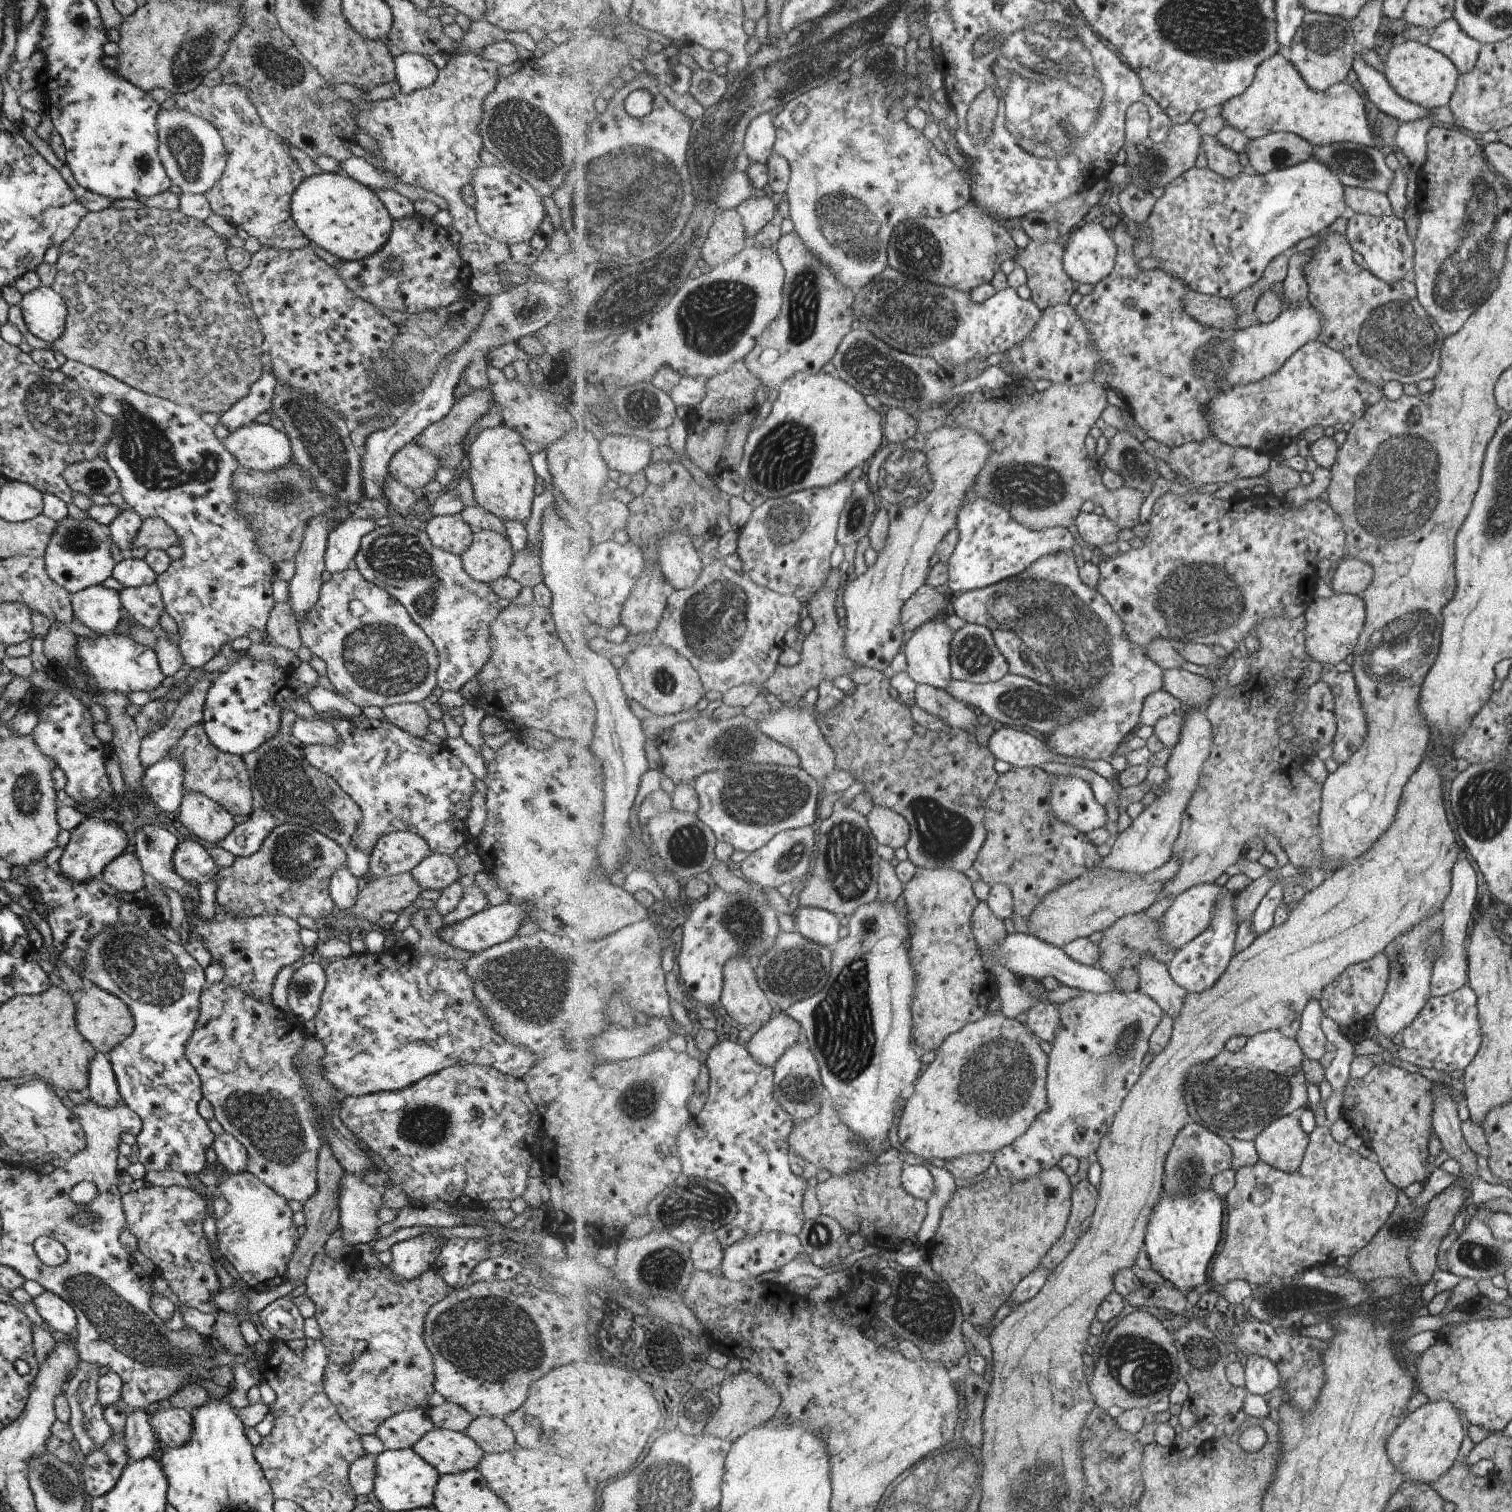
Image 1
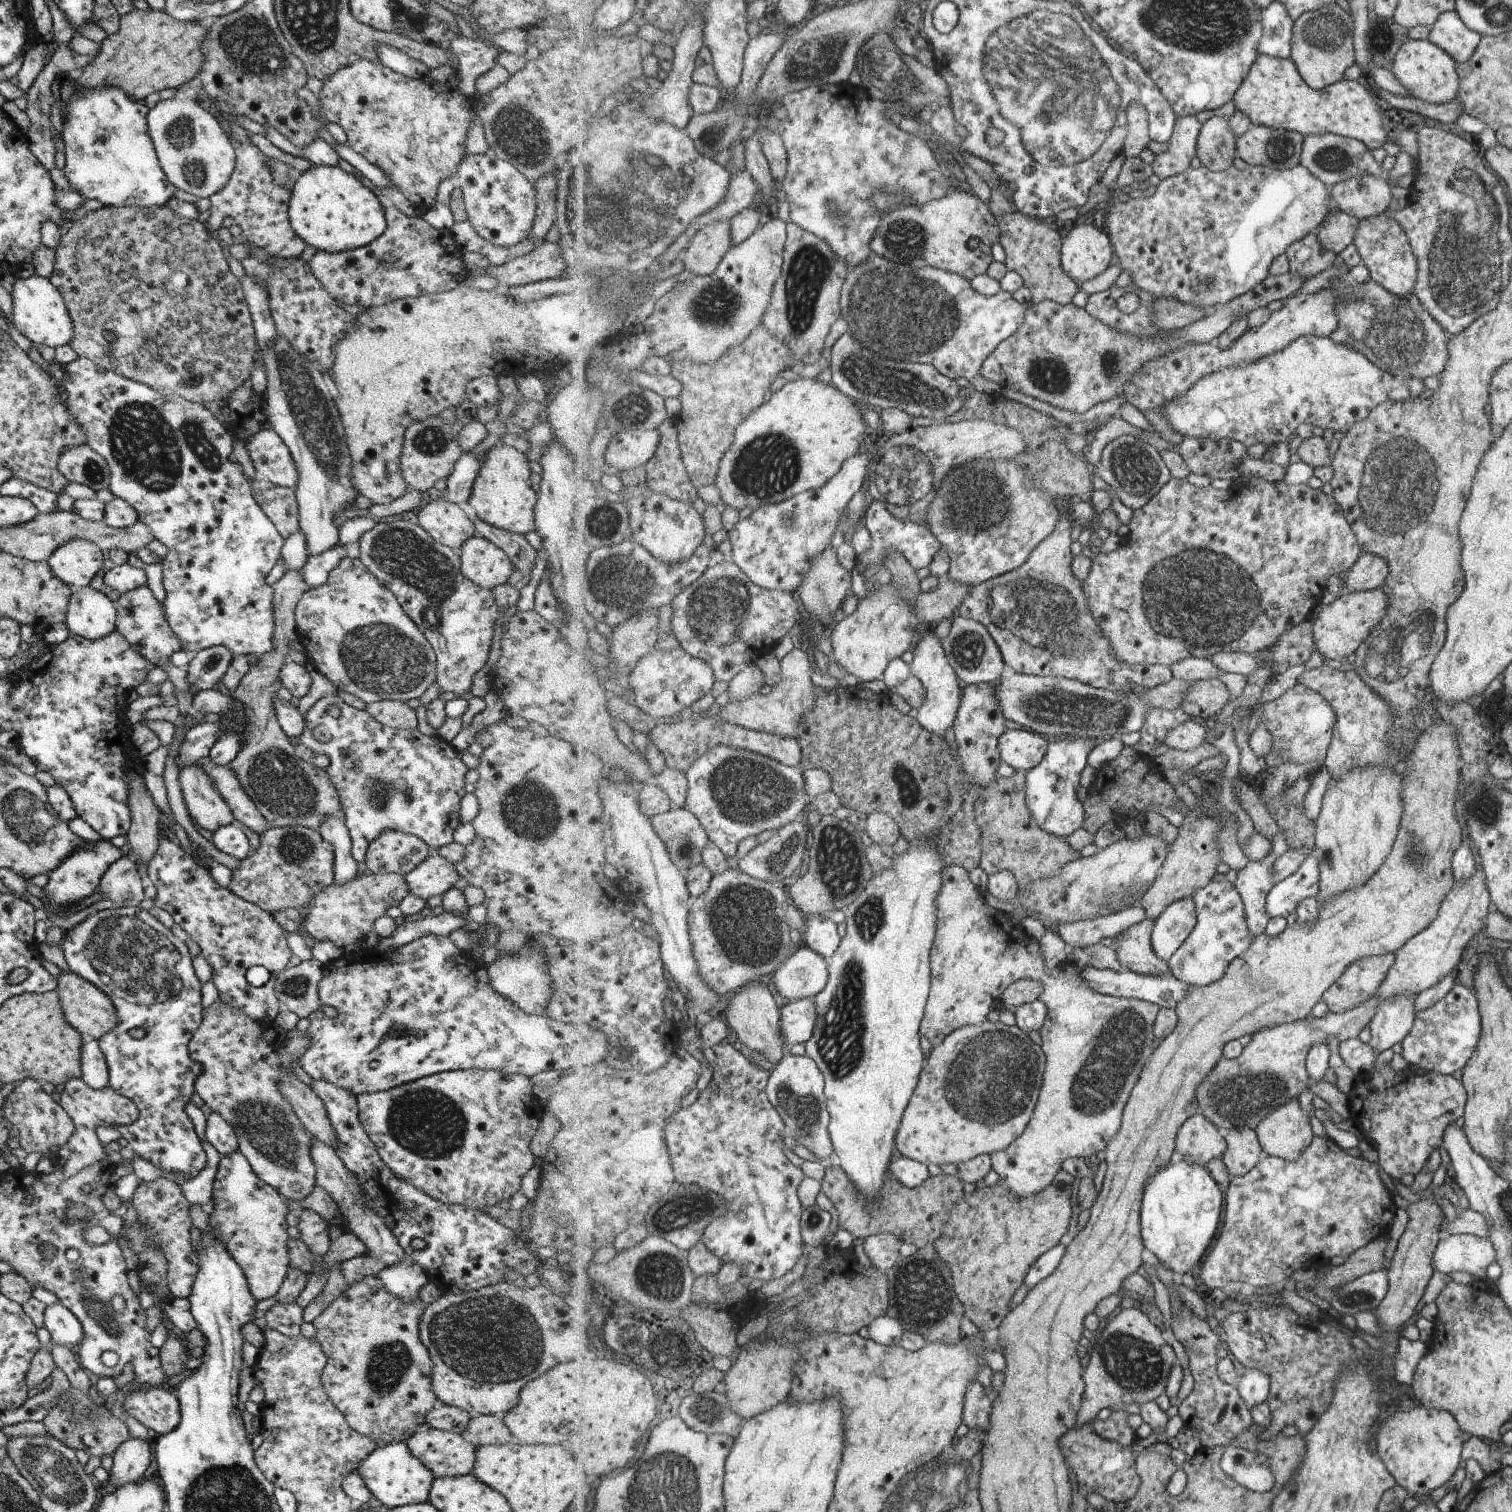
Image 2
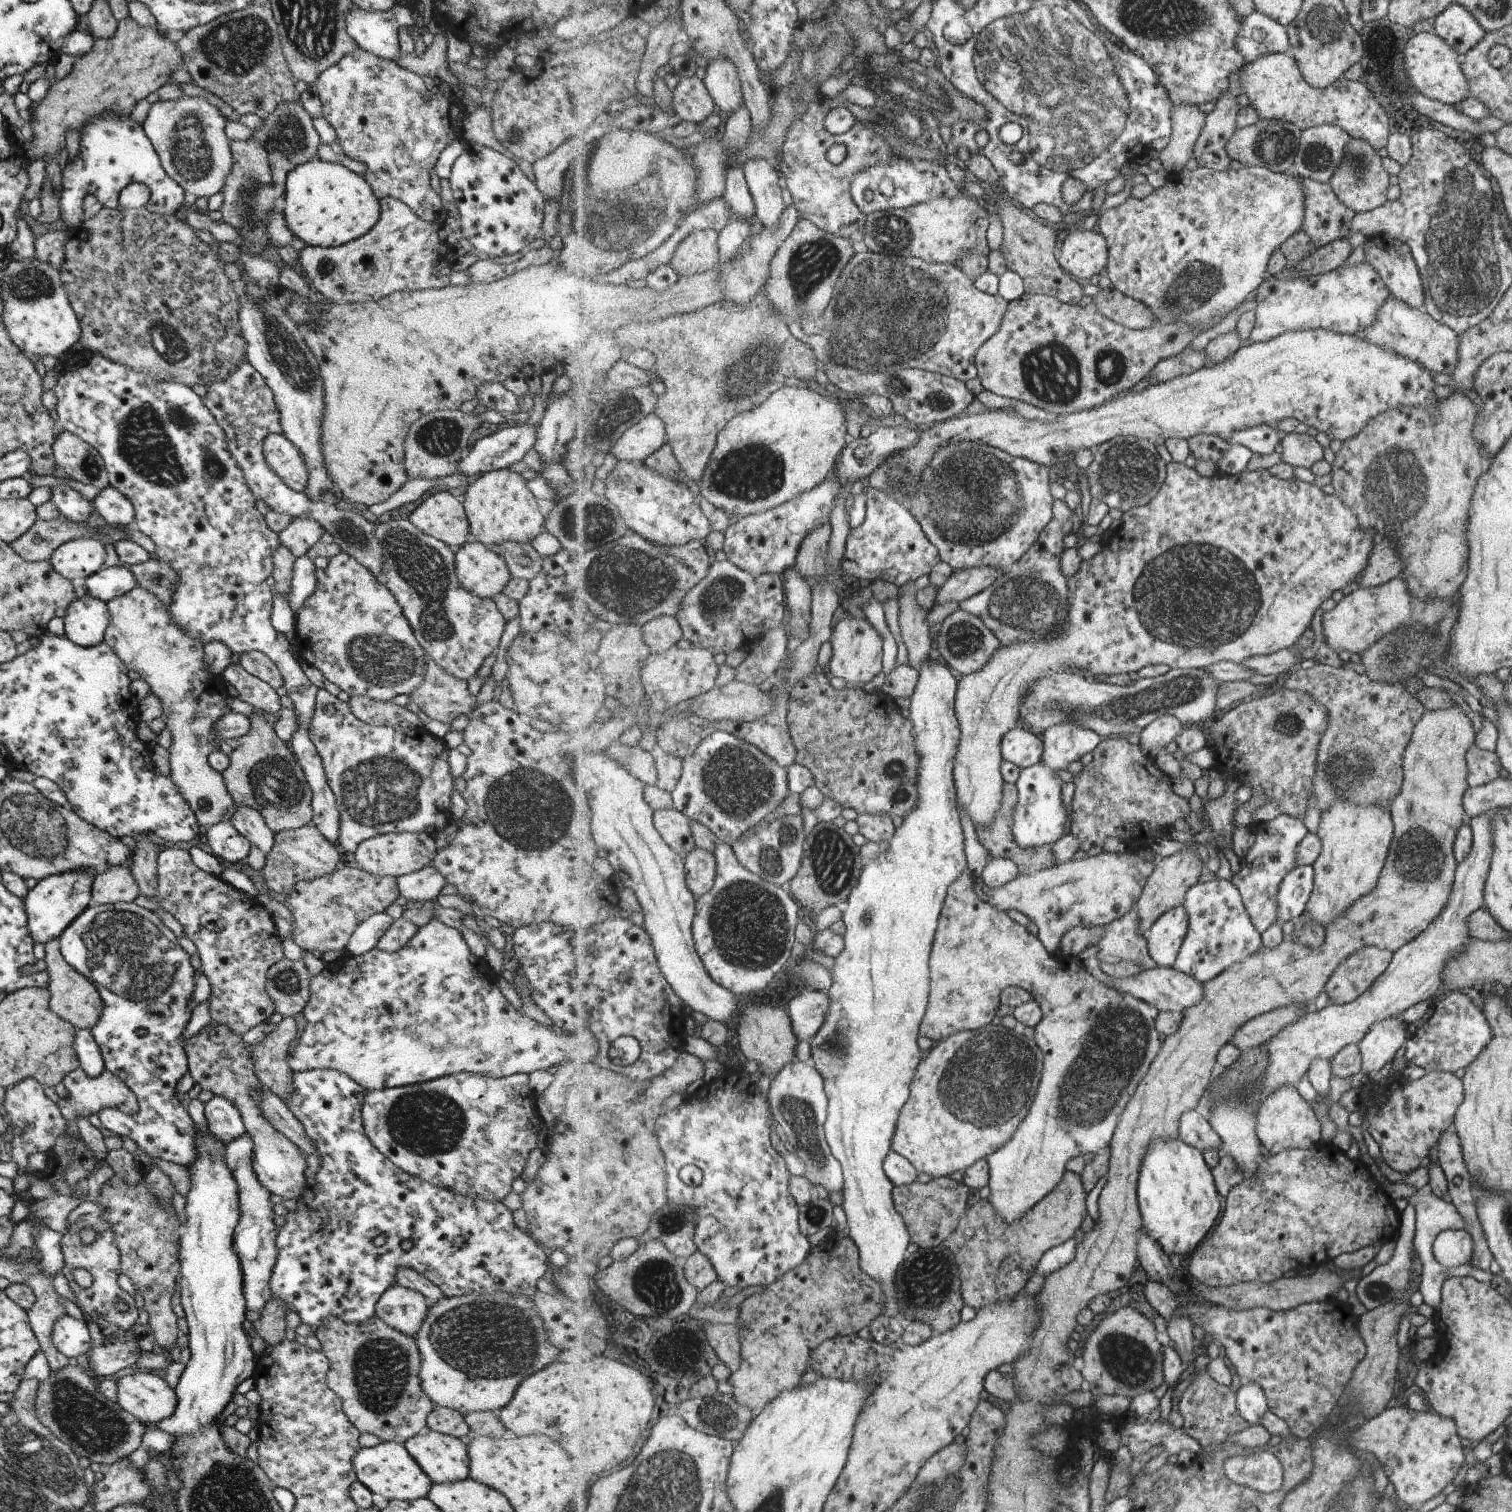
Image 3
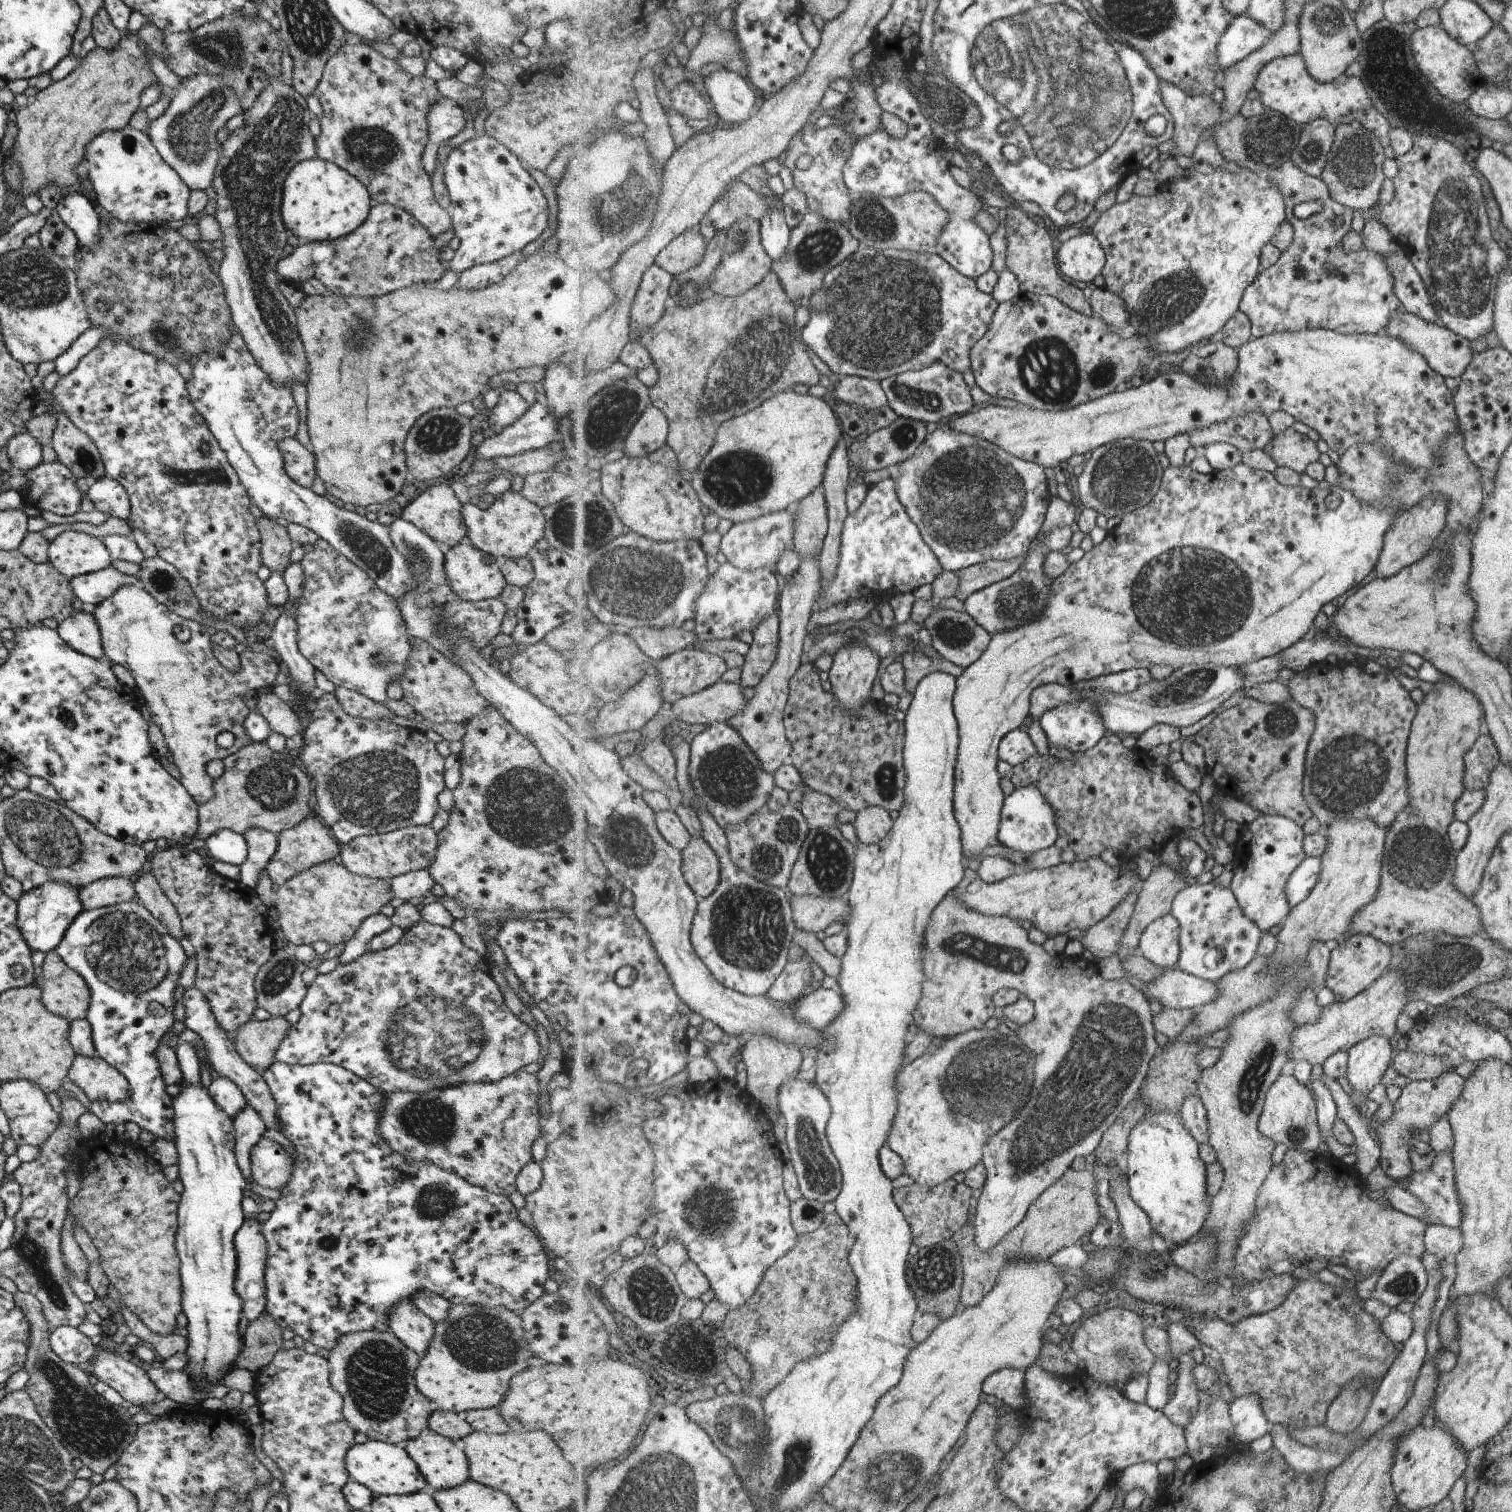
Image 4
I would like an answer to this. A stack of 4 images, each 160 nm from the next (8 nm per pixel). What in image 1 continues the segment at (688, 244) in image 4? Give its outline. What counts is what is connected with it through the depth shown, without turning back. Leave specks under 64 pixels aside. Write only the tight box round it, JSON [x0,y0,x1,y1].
[701,209,749,269]

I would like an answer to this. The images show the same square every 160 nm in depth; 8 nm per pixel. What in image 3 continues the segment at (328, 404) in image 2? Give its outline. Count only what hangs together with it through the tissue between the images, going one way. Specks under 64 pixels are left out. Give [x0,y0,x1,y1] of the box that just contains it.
[237,294,336,500]

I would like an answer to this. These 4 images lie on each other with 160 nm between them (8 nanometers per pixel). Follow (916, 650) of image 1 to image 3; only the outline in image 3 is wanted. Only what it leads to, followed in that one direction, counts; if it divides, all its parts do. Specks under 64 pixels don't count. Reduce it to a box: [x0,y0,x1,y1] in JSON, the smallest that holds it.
[810,661,967,1290]

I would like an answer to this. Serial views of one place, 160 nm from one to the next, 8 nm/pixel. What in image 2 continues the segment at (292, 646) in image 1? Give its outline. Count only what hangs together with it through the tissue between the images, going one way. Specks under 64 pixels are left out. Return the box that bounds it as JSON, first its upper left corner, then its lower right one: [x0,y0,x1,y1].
[228,570,340,831]

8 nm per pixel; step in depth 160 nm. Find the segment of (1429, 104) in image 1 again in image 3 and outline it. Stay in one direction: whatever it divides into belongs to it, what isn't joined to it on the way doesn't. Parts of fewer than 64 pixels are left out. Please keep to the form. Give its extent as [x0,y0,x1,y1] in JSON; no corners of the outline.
[1405,32,1470,105]

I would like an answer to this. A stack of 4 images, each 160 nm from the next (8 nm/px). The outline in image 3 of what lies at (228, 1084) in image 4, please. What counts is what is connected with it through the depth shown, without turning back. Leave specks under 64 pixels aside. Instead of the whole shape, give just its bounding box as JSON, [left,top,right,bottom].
[204,1096,244,1145]

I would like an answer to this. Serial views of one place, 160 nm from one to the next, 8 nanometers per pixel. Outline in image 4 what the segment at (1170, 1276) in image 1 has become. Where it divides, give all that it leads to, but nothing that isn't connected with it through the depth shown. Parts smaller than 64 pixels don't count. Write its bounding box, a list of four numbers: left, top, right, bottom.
[1122,1112,1212,1244]

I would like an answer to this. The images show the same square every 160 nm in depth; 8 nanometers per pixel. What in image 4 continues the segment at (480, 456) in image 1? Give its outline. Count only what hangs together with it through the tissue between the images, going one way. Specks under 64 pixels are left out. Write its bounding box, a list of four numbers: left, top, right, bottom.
[461,488,545,561]

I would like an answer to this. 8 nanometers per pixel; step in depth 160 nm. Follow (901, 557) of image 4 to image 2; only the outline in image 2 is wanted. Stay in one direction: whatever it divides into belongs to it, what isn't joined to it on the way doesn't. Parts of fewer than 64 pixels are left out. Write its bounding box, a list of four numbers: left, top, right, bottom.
[856,501,942,571]

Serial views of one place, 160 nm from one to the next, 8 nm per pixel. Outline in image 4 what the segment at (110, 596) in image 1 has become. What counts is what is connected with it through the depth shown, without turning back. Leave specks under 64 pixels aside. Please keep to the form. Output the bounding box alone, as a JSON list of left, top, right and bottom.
[56,610,103,659]

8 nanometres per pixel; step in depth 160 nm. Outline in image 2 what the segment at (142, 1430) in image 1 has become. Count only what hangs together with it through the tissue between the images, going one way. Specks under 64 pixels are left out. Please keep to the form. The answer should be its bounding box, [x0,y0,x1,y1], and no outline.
[105,1438,153,1492]

